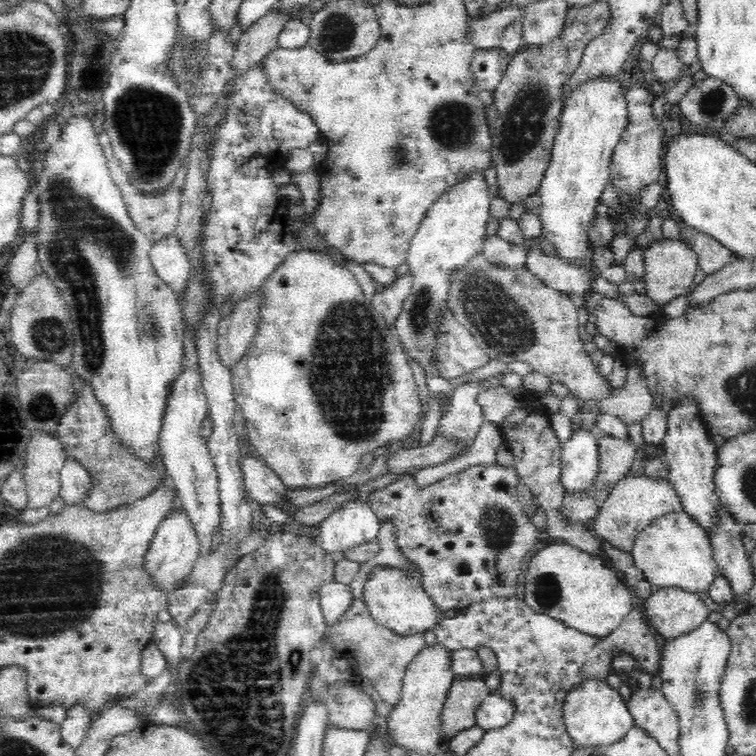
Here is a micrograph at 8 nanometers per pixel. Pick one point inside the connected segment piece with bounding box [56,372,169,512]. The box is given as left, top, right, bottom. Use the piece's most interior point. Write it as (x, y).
(118, 474)

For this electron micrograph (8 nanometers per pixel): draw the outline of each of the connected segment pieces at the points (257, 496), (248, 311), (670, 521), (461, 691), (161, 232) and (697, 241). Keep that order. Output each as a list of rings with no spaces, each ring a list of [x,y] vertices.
[[[241,455],[238,458],[238,469],[242,473],[244,481],[244,490],[250,502],[260,505],[282,502],[280,496],[286,489],[278,475],[266,466],[266,463],[260,458]]]
[[[258,291],[252,293],[242,304],[234,305],[231,316],[220,320],[217,325],[216,353],[220,363],[227,368],[234,367],[244,356],[246,348],[255,336],[257,324]]]
[[[666,512],[656,516],[638,533],[631,549],[636,566],[653,588],[677,585],[688,592],[708,591],[715,578],[717,564],[706,530],[689,512]]]
[[[455,674],[438,716],[438,739],[446,744],[462,730],[477,725],[476,713],[480,702],[490,694],[481,676]]]
[[[116,156],[110,158],[110,170],[112,170],[112,176],[116,180],[116,184],[122,188],[122,194],[124,194],[124,200],[126,200],[126,206],[132,220],[135,225],[150,239],[152,244],[160,242],[162,238],[170,236],[174,233],[176,228],[176,222],[178,222],[179,210],[181,206],[181,196],[183,195],[182,186],[178,186],[175,182],[170,182],[168,188],[160,188],[160,190],[152,190],[146,194],[146,190],[138,190],[132,182],[130,182],[130,174],[128,170],[122,168],[120,160]]]
[[[681,224],[678,241],[682,241],[690,249],[690,253],[696,255],[698,268],[707,275],[720,270],[735,257],[734,252],[726,248],[717,238],[700,232],[693,226]]]

